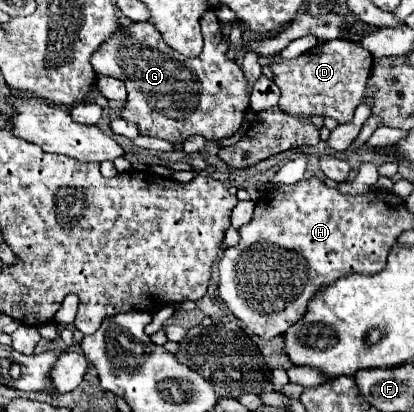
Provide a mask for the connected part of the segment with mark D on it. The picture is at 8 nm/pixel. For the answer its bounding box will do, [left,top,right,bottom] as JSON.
[272,40,372,124]

